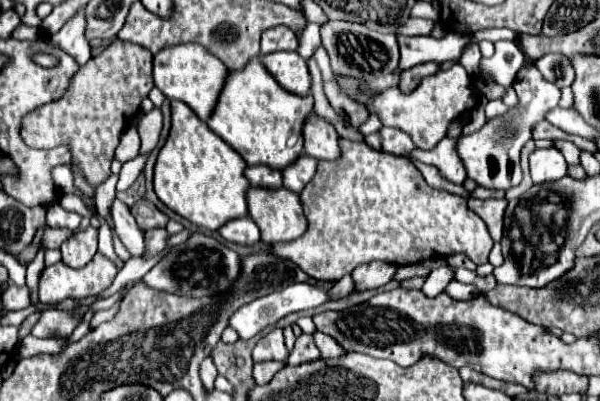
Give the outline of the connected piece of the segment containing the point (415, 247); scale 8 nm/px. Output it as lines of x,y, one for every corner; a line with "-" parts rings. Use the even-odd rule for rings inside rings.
339,138
341,156
337,160
319,160
315,178
301,192
301,204
307,218
307,232
285,244
271,244
269,254
295,262
305,274
319,282
337,282
353,268
365,262
387,262
393,266
417,264
429,258
447,258
465,254
475,264
485,264
493,248
487,226
467,208
467,198
427,186
421,172
409,158
383,154
365,142

